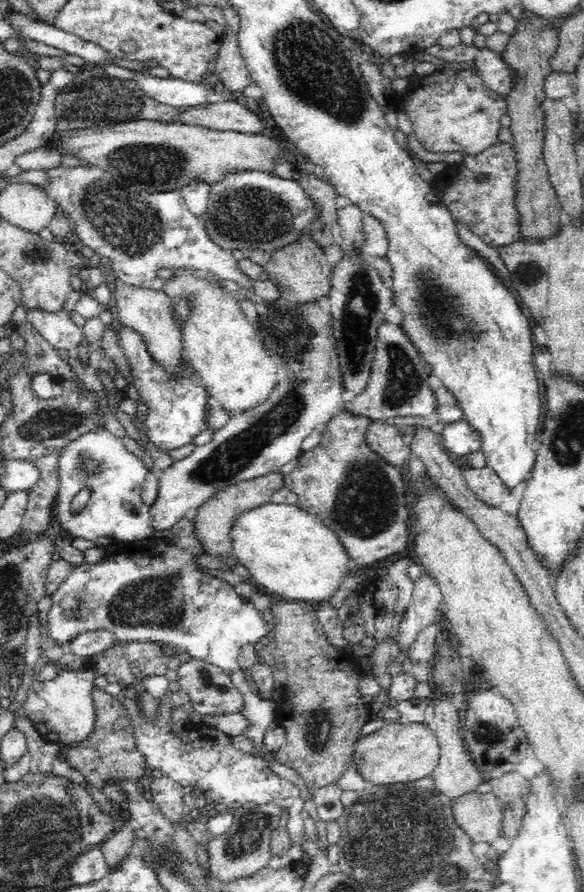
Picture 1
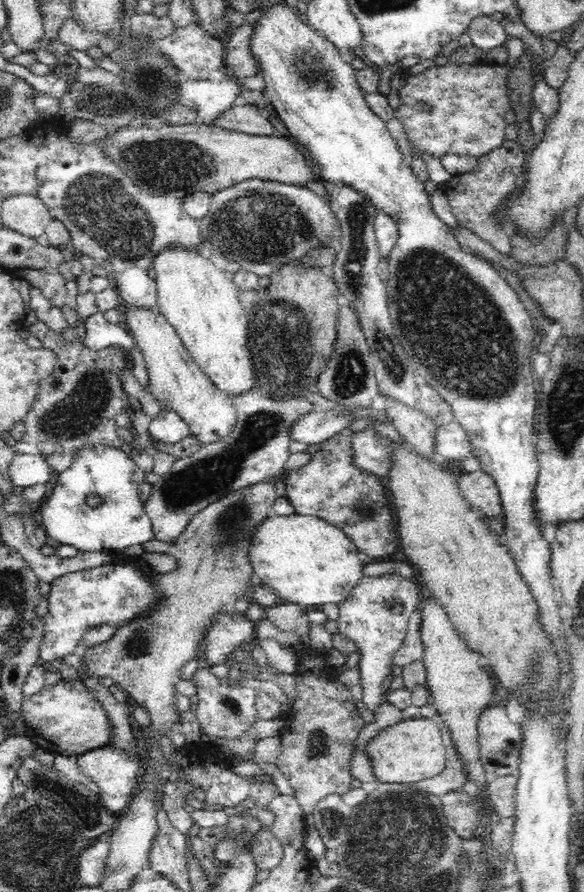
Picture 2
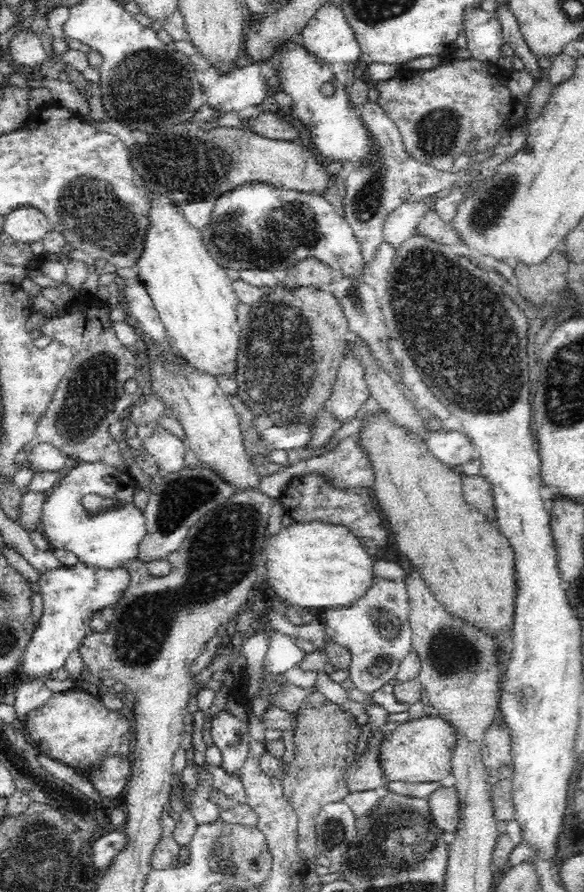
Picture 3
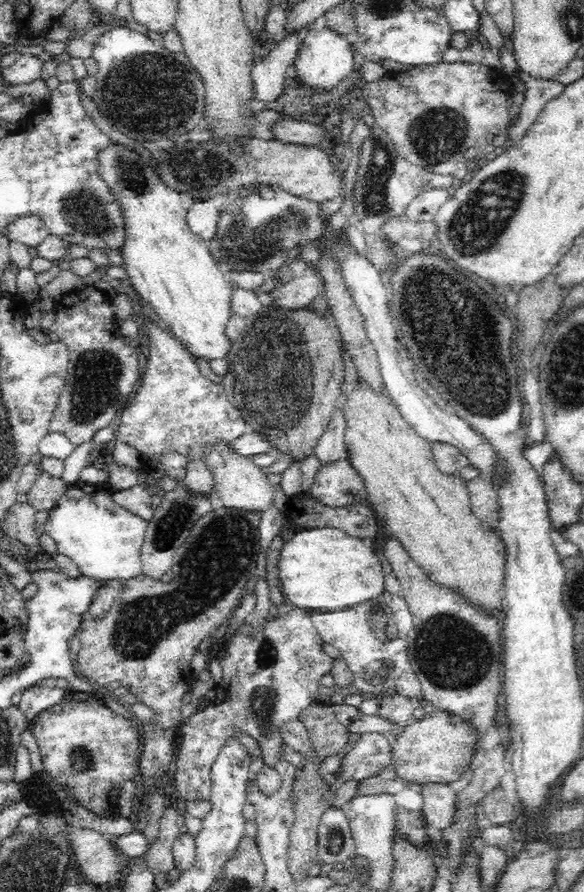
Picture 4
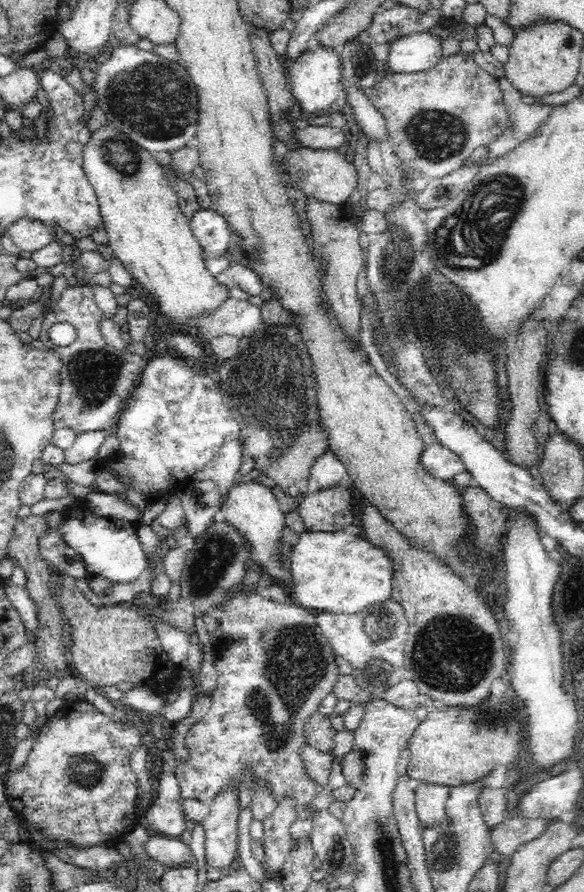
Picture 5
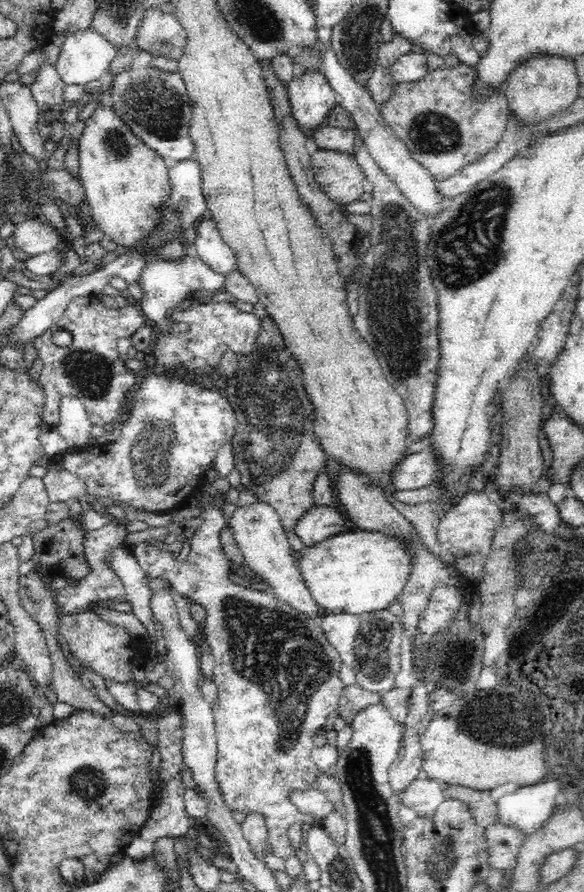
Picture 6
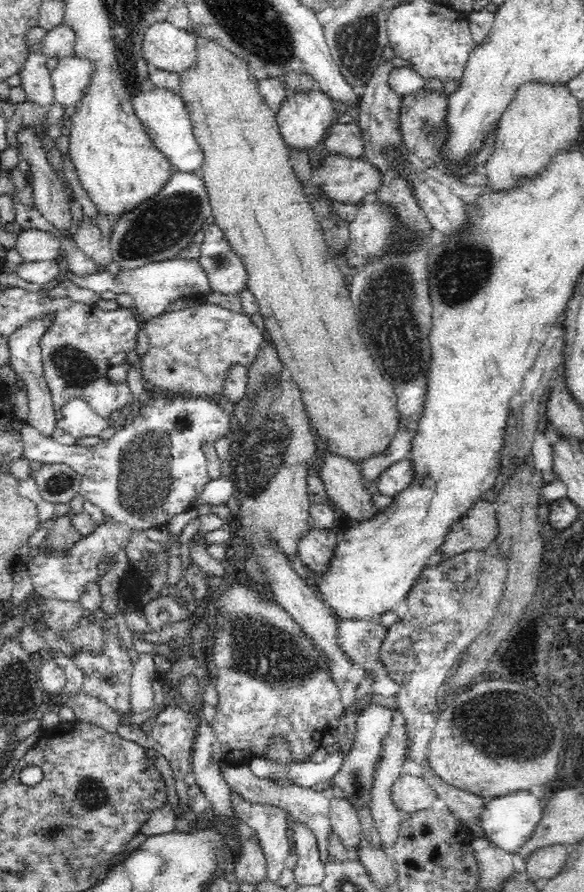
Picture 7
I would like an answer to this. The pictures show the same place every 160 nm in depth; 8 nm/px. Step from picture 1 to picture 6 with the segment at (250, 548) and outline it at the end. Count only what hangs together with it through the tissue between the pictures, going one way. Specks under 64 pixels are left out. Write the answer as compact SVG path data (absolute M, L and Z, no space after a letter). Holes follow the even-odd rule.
M361 529L304 545L297 568L311 597L323 613L360 614L387 609L399 596L412 570L407 548L382 533Z

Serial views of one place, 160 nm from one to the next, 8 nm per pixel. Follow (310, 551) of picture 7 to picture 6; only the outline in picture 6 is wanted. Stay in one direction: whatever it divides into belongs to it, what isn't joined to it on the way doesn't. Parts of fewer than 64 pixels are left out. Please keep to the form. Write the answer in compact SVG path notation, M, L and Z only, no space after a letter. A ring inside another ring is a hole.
M317 506L308 508L295 527L295 534L300 538L304 545L330 538L339 533L351 531L348 526L349 518L338 506Z

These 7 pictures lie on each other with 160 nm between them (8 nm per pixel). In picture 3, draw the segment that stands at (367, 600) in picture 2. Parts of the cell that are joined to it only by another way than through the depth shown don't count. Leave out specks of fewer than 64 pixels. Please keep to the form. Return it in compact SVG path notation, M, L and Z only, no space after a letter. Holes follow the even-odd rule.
M374 577L371 585L354 602L346 607L330 607L321 610L318 617L324 625L325 636L350 649L352 661L349 677L355 688L366 694L366 714L369 716L371 730L384 729L384 736L390 734L395 726L387 723L389 712L372 701L376 690L389 682L394 682L402 658L411 650L413 630L409 625L409 598L406 581L387 580Z

